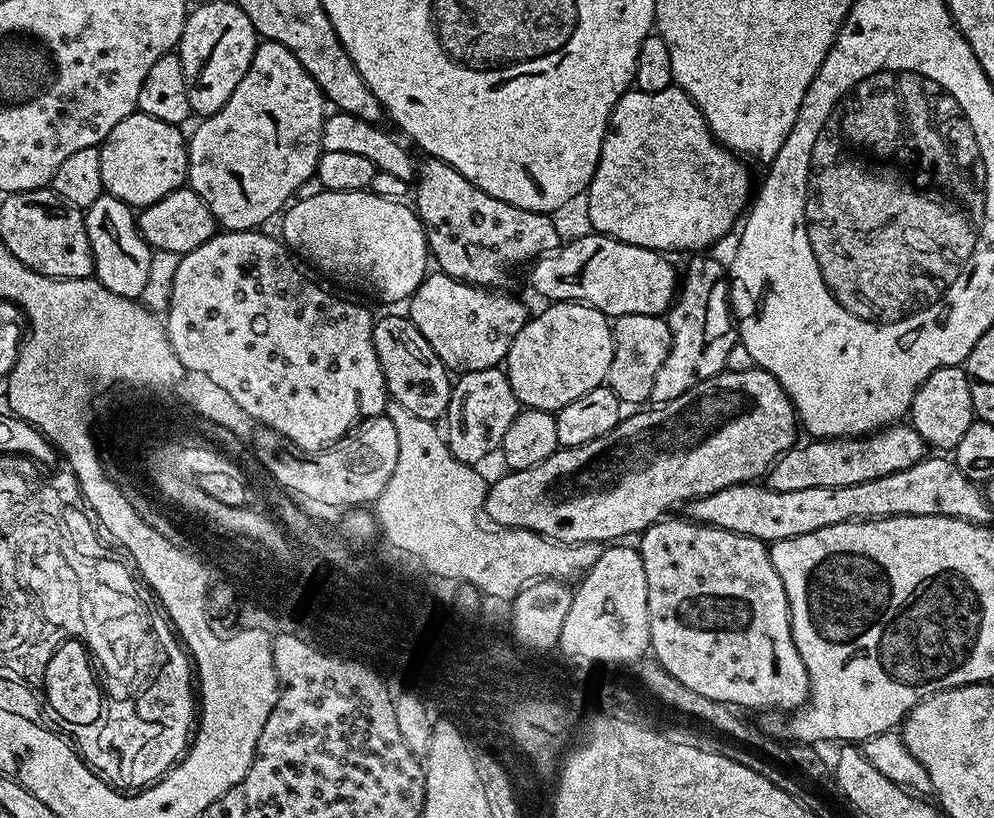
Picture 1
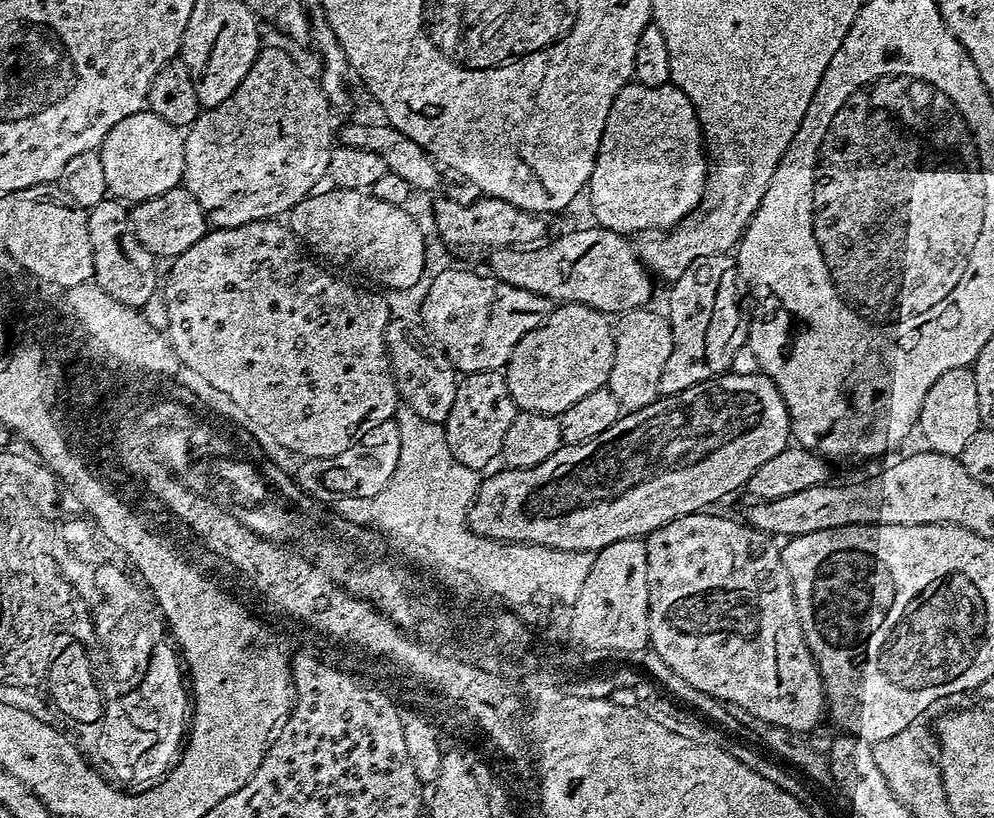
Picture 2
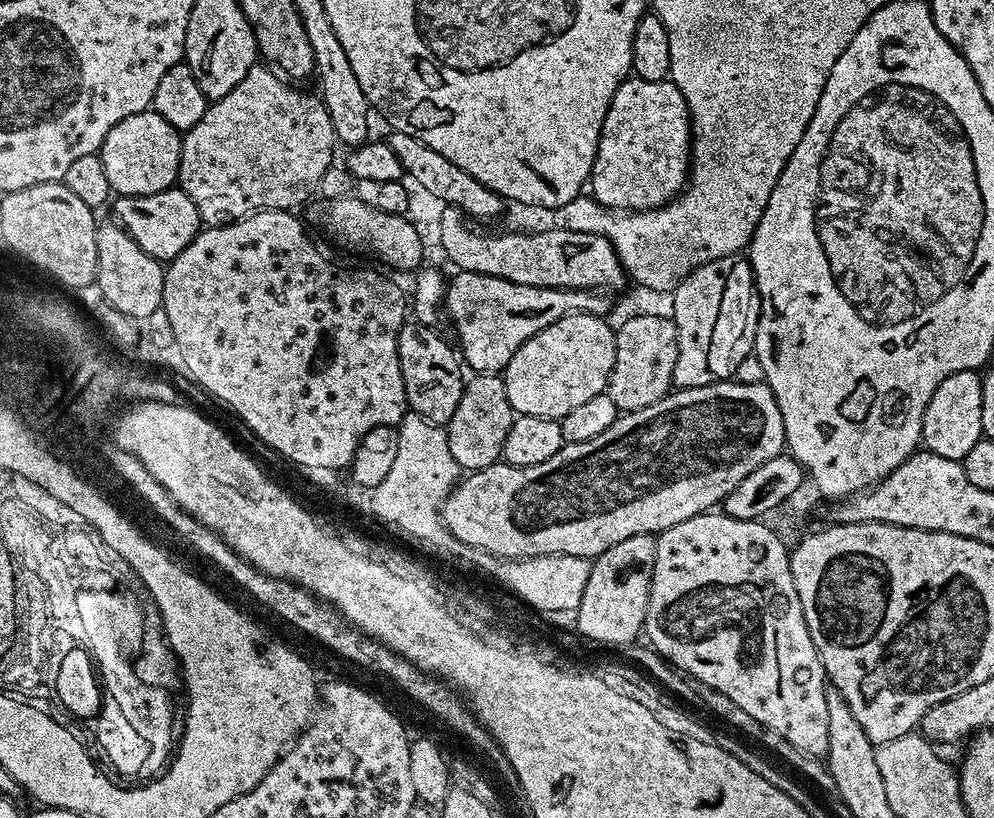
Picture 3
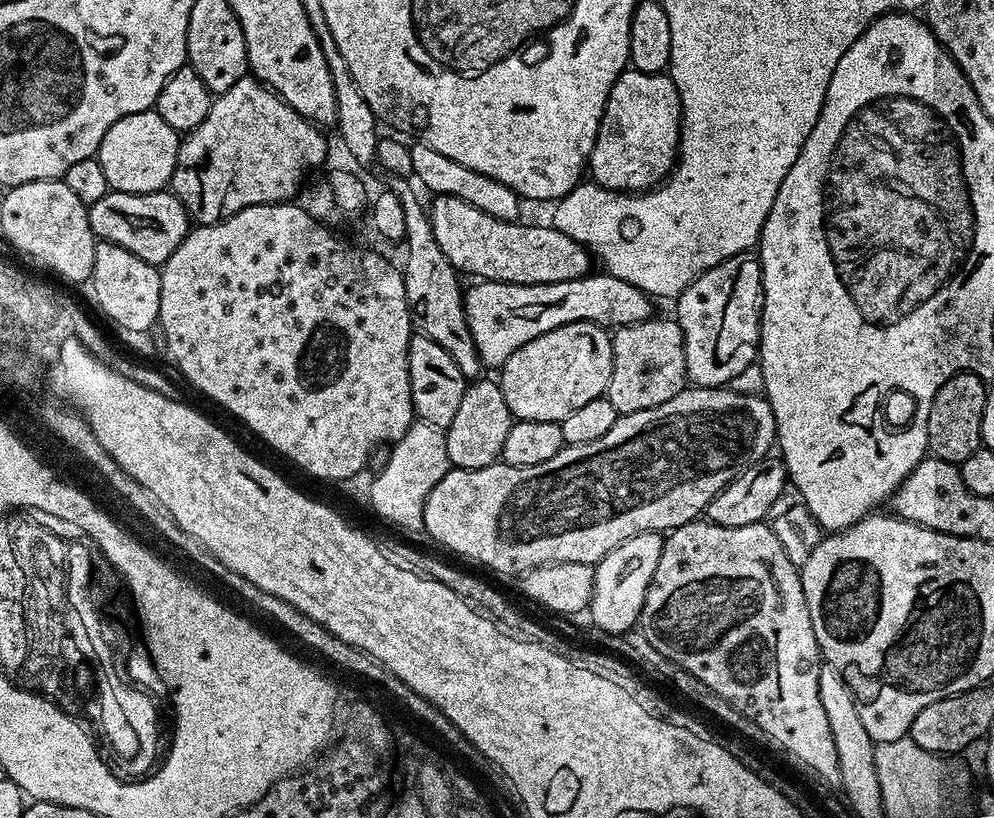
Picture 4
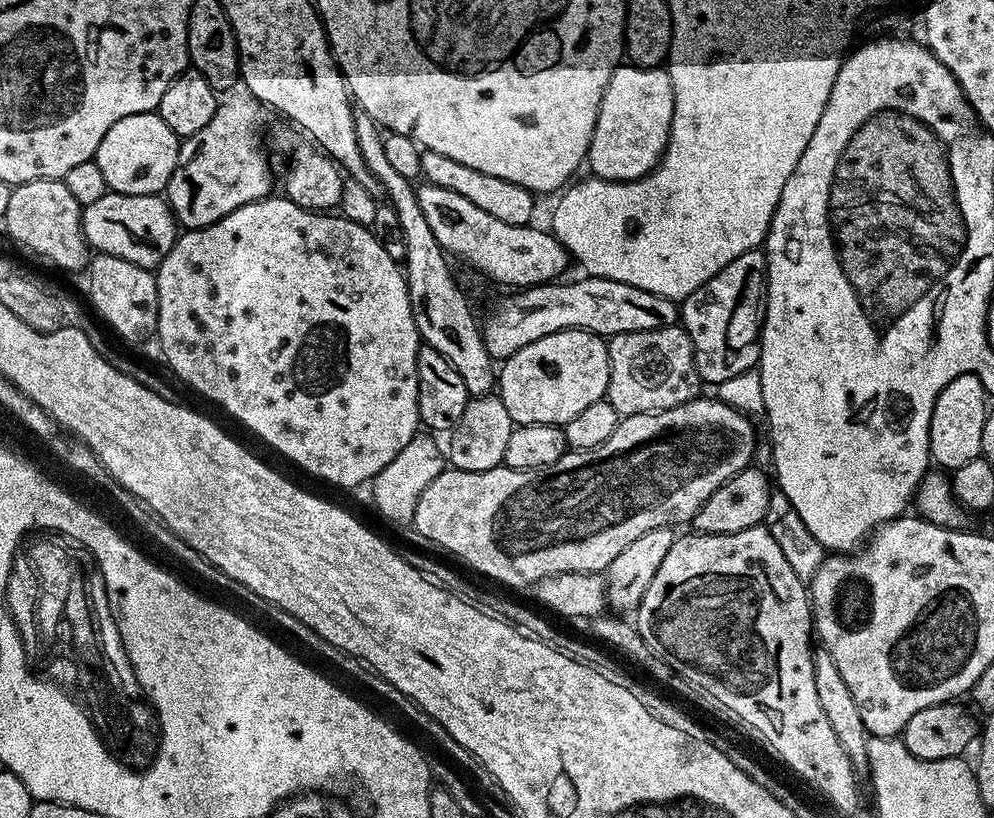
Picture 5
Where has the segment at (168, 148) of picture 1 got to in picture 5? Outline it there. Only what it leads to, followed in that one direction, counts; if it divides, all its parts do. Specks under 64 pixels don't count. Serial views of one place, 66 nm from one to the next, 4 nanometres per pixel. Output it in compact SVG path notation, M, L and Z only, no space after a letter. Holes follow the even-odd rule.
M156 112L130 114L130 118L122 118L122 122L114 122L114 126L106 130L106 138L102 138L94 159L111 191L155 196L167 189L170 174L176 169L181 143L181 137L173 134Z

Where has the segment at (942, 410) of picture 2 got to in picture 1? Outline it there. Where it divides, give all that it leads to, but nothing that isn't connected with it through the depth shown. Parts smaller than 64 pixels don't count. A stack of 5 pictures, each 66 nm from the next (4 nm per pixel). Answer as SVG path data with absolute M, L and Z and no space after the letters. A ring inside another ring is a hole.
M960 366L934 370L934 374L930 374L930 378L926 378L926 382L920 384L920 388L912 399L910 423L916 429L917 434L924 439L925 445L932 447L933 444L936 447L933 449L936 450L944 450L940 448L948 448L948 450L956 449L958 442L962 442L962 434L966 434L966 430L970 430L973 419L970 382L968 381L967 374L964 373L963 367Z

